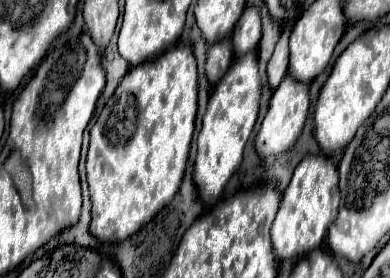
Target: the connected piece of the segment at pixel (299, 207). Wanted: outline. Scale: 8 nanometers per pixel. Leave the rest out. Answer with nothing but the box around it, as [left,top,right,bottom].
[271,154,339,260]

